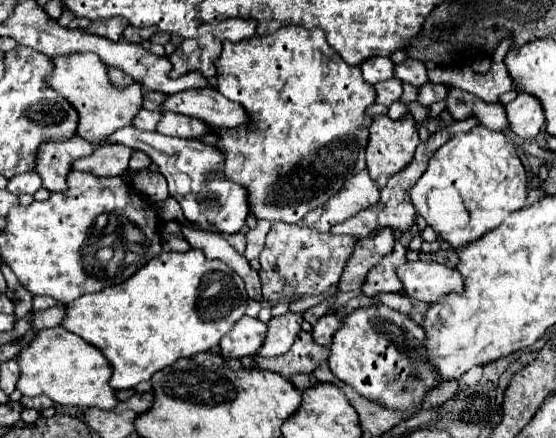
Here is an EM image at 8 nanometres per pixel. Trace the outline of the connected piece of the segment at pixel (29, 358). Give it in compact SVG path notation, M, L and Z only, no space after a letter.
M52 327L38 331L36 339L20 351L20 381L16 389L22 395L36 397L46 395L54 403L74 407L98 407L110 409L118 405L116 391L110 387L110 365L106 363L98 347L90 347L82 337L66 331L64 327Z

